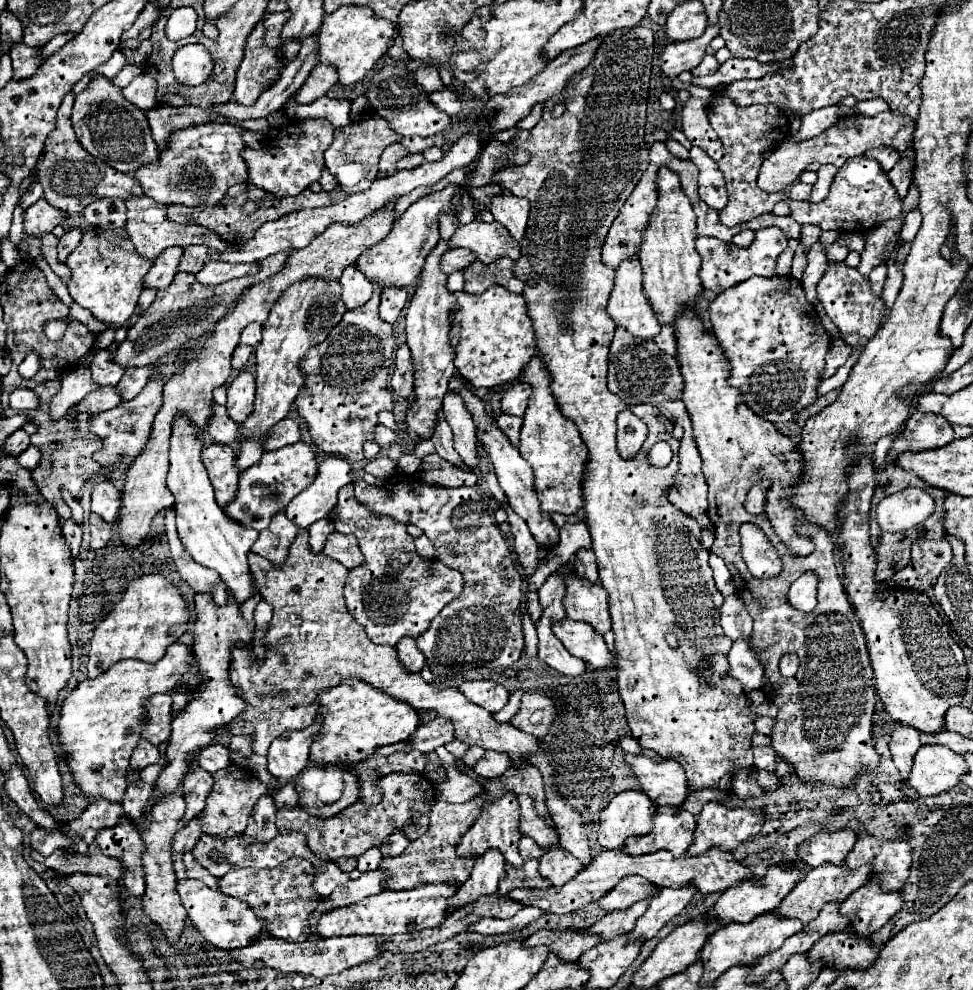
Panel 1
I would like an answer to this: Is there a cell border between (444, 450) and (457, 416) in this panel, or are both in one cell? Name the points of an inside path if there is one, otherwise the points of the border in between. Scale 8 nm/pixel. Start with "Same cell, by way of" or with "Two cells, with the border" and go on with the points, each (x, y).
Two cells, with the border (441, 410), (448, 420), (448, 425), (452, 428), (454, 449), (464, 462), (465, 469)

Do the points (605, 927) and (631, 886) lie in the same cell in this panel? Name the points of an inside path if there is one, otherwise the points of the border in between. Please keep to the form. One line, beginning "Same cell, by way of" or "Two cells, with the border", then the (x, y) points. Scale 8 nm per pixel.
Two cells, with the border (607, 913), (611, 913), (615, 910), (627, 909), (629, 906), (636, 904), (638, 901), (647, 899), (650, 895), (652, 895)

